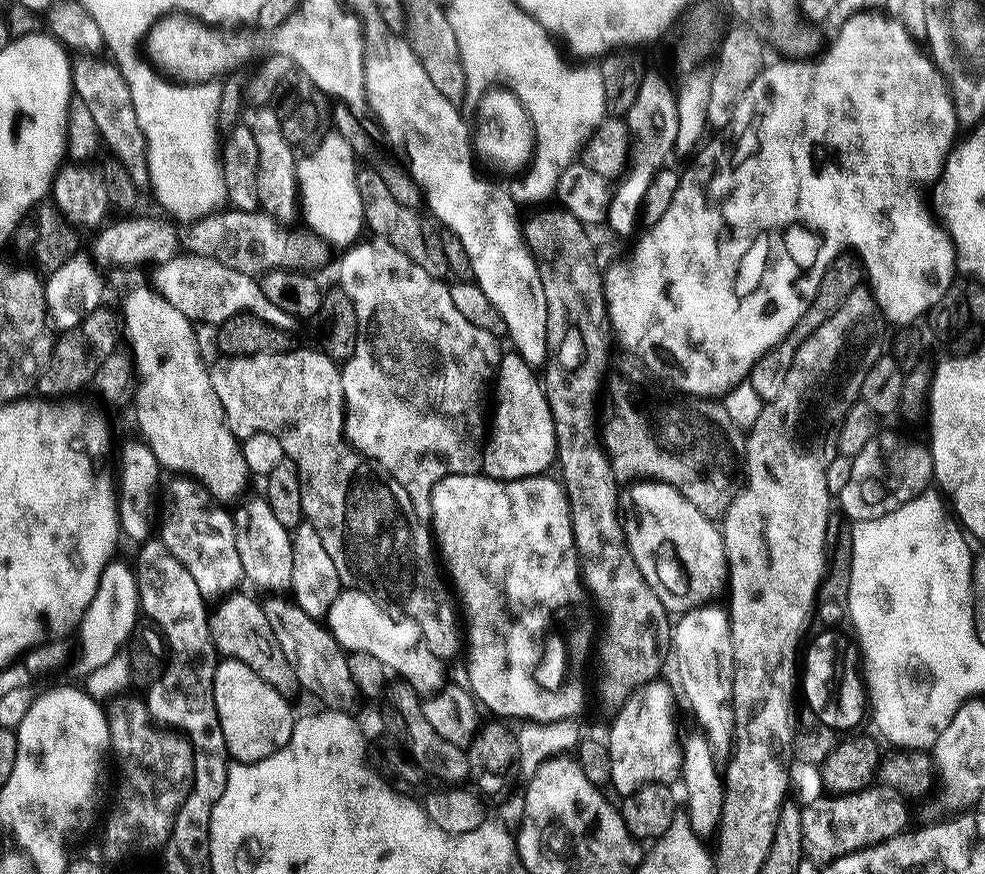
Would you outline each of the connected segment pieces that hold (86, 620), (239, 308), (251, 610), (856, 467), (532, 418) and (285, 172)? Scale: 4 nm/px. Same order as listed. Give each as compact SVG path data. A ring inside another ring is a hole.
M114 558L103 568L95 596L90 606L84 611L76 628L80 648L78 650L78 663L75 670L81 676L92 674L95 670L112 660L113 656L121 653L125 644L131 639L133 629L140 616L139 596L137 594L137 582L133 567Z
M183 255L176 256L173 260L165 259L159 265L161 268L156 272L154 287L166 298L166 302L170 302L170 306L174 306L174 310L178 310L186 319L193 322L201 320L204 324L219 326L223 320L232 316L251 314L275 328L291 329L294 317L278 310L274 302L267 300L259 283L249 273L230 270L230 266L222 266L222 262L212 260L208 256Z
M228 594L219 601L220 604L211 609L208 626L212 631L212 640L216 643L217 653L221 657L229 660L237 660L246 666L250 666L250 670L254 670L254 674L258 674L258 678L262 678L270 686L274 686L279 692L292 694L292 691L297 691L296 669L292 667L292 662L289 656L282 654L282 646L278 642L276 632L270 630L270 622L266 619L264 613L264 605L258 599L255 600L252 596L236 596L240 594Z
M883 429L853 457L851 477L836 497L836 502L852 522L870 521L893 512L927 491L933 478L931 449L925 443L912 442L896 432Z
M508 350L508 353L499 357L498 363L494 368L494 396L496 392L496 413L491 413L490 416L490 435L487 437L486 443L483 445L482 451L484 454L484 463L482 465L483 475L491 476L493 480L521 480L527 476L539 476L549 471L548 467L553 467L556 460L556 431L554 430L554 422L552 421L552 415L550 414L550 406L548 405L548 399L544 393L544 386L540 378L536 378L537 372L533 365L526 363L520 355L514 350Z
M260 106L255 109L256 112L252 117L246 120L248 129L254 134L254 146L258 146L258 205L262 209L263 215L277 221L292 220L301 215L300 190L296 180L296 166L298 161L297 154L293 145L286 142L286 138L282 138L282 130L280 129L281 113L275 112L275 107Z

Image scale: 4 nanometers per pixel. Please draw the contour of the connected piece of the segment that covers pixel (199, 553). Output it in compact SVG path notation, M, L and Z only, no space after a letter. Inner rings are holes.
M180 474L168 484L168 489L163 489L162 500L164 496L164 521L158 524L158 539L165 544L170 550L170 554L174 554L174 558L178 558L178 562L182 562L182 566L186 566L186 570L190 570L190 578L194 578L194 582L198 582L198 590L205 598L223 597L225 594L231 593L244 580L244 571L242 570L242 558L238 558L238 546L236 545L237 525L232 525L232 516L227 512L223 503L217 502L208 489L195 478L189 478L187 475Z

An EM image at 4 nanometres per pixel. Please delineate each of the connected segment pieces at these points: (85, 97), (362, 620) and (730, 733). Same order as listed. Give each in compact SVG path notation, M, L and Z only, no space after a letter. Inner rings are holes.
M98 63L96 66L82 66L73 69L72 85L77 99L86 104L92 119L96 123L97 132L100 135L101 143L113 154L113 159L122 167L126 168L130 180L138 190L147 189L151 185L149 178L149 166L147 156L147 144L140 127L137 125L137 116L132 108L132 99L129 94L129 87L126 86L125 78L115 63Z
M349 588L341 590L338 598L334 598L334 602L329 605L326 613L326 628L330 635L338 641L341 648L348 652L365 652L366 654L374 654L374 658L378 658L378 662L382 662L385 669L404 668L404 676L409 685L415 688L417 693L431 694L445 683L444 668L441 657L434 655L430 650L430 646L426 646L422 630L413 620L407 618L399 618L395 620L382 605L376 601L377 597L367 590L358 588Z
M705 602L699 606L692 606L676 624L672 632L672 648L676 651L676 672L680 675L680 688L688 699L688 704L700 722L703 735L708 737L713 749L724 754L729 751L734 739L734 725L732 722L732 679L734 678L734 646L730 634L728 613L716 602Z

